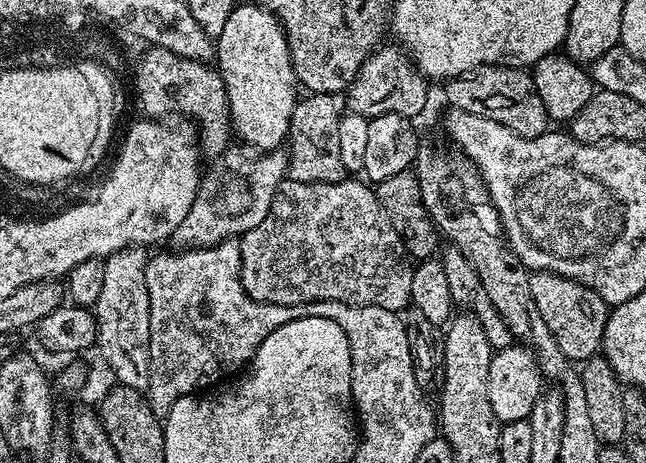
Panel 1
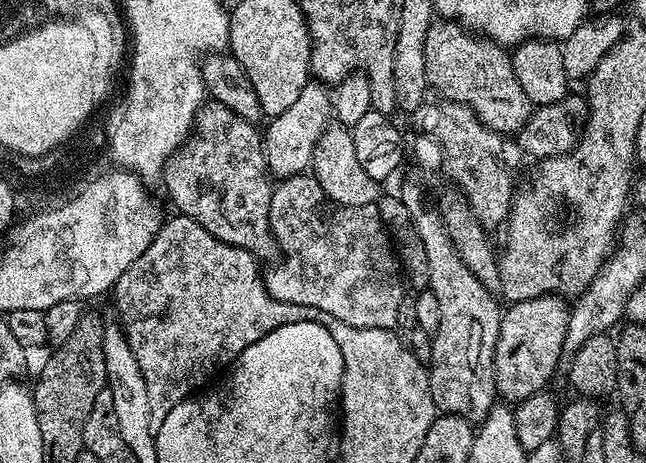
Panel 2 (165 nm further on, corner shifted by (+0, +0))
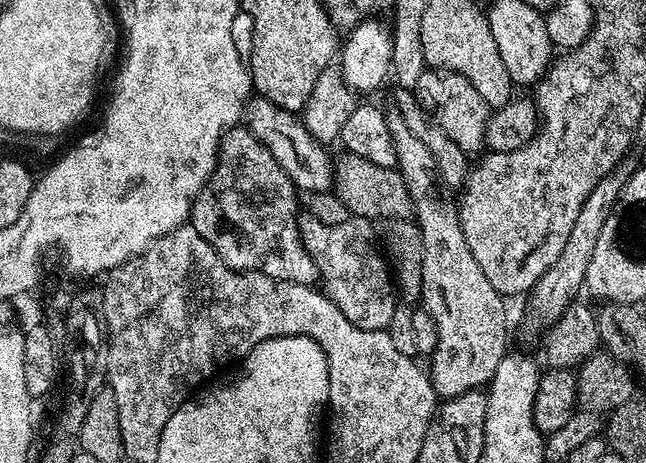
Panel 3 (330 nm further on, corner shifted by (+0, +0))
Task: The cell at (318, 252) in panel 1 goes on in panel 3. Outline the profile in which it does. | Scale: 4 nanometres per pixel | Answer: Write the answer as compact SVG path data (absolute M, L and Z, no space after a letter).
M349 215L348 220L337 224L323 224L318 217L307 216L302 220L304 245L312 253L319 275L324 275L324 295L332 299L334 306L338 306L354 326L362 330L387 329L390 318L394 318L398 291L385 253L378 247L378 232L373 221Z

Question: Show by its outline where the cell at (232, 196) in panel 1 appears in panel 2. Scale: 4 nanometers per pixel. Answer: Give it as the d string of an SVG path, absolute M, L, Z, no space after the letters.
M309 82L302 94L298 94L297 100L287 110L282 110L282 114L271 117L267 121L268 129L263 129L262 149L267 171L276 178L307 173L312 163L314 146L331 116L332 97L329 89L319 82Z

